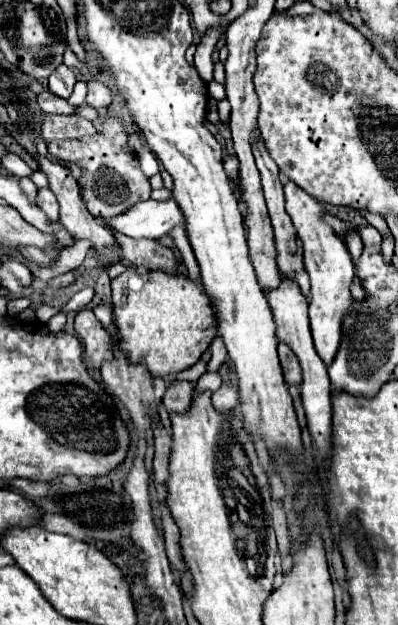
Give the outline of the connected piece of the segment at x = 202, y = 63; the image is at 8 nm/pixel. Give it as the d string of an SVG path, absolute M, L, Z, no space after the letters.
M204 35L204 39L200 39L196 55L194 55L194 67L200 75L200 79L204 79L204 83L210 83L212 71L214 71L214 61L212 61L212 51L216 47L216 41L220 39L220 35Z

